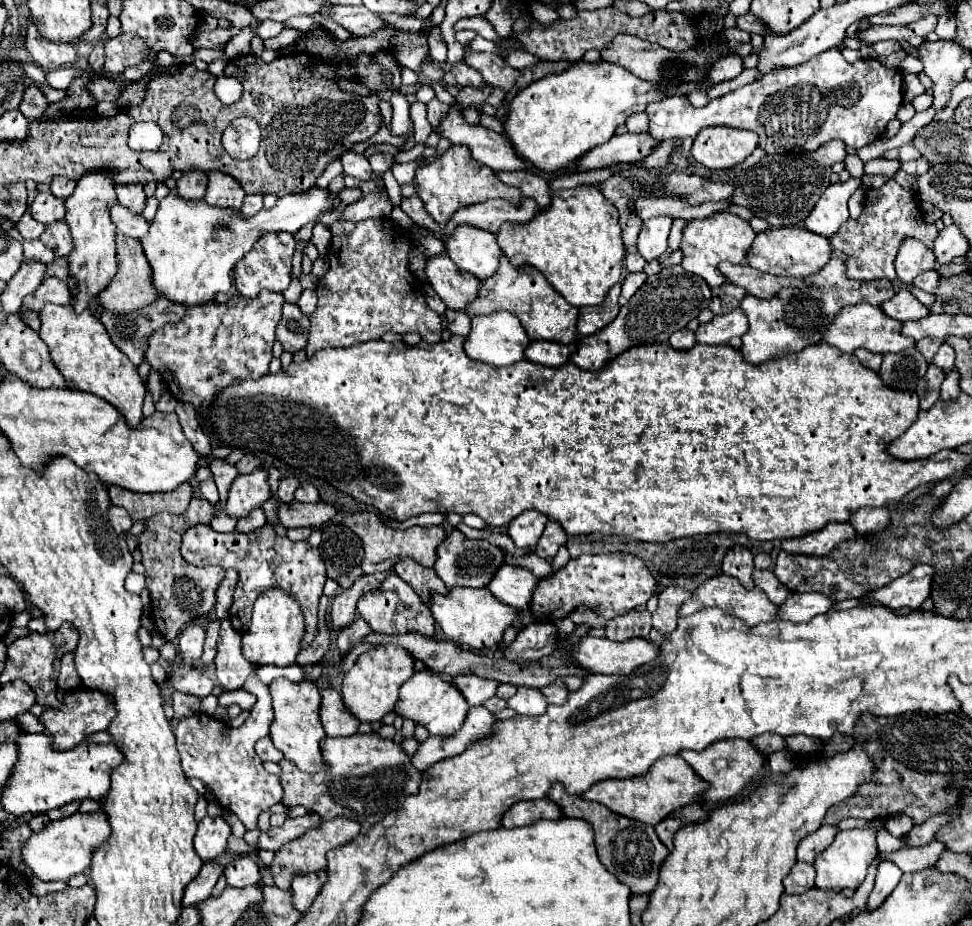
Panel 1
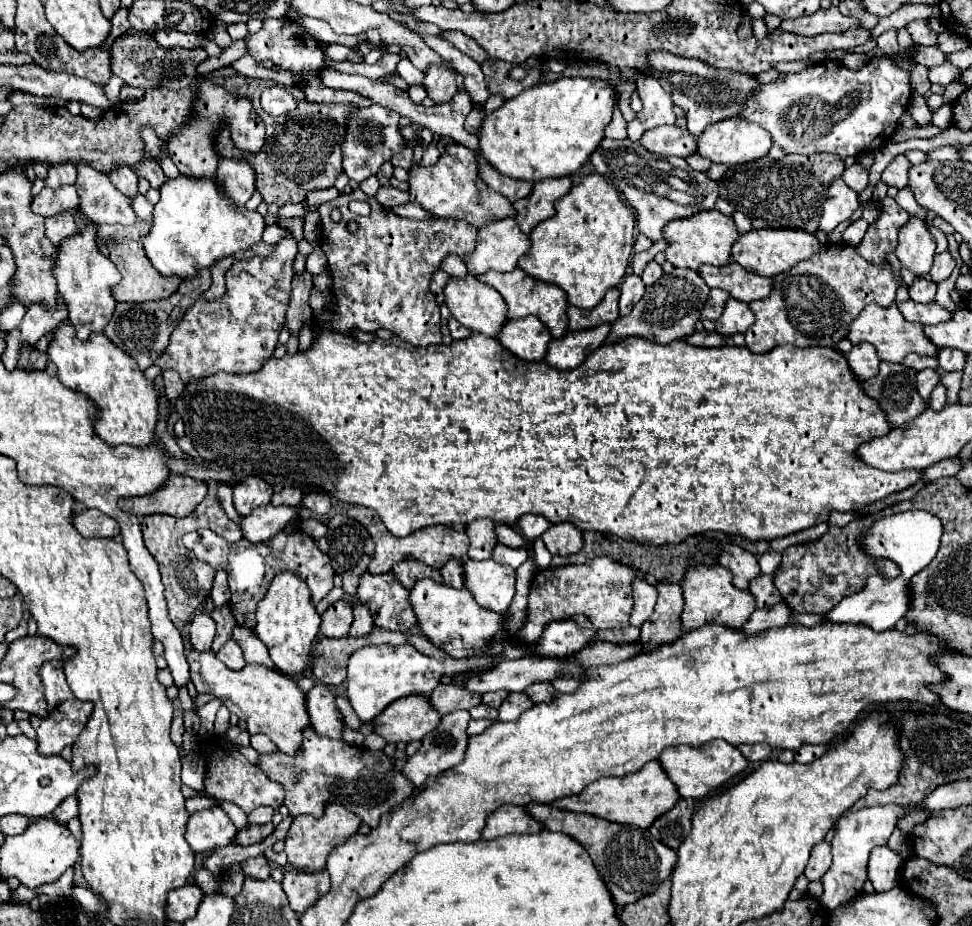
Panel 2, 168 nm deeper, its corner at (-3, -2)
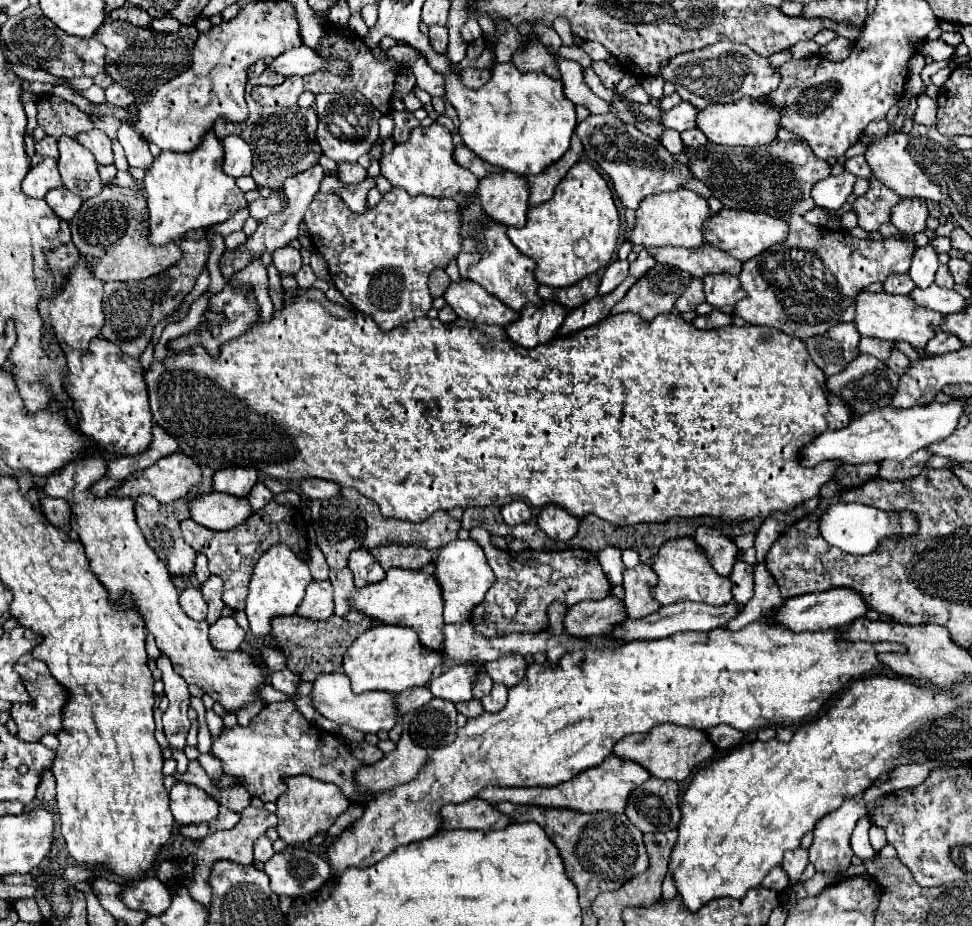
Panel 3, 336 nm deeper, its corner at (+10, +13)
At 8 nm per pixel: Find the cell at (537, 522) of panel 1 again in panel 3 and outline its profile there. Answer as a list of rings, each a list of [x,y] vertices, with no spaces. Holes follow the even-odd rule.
[[[512,501],[512,503],[504,505],[504,507],[500,509],[500,515],[502,515],[502,519],[504,519],[504,523],[506,523],[508,527],[516,527],[516,525],[520,525],[520,523],[526,523],[526,521],[530,521],[530,517],[532,517],[530,507],[528,507],[524,501]]]

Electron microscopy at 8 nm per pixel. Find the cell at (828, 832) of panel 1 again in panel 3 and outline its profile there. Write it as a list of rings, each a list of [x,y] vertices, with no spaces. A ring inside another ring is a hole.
[[[798,847],[794,851],[784,853],[784,861],[782,861],[780,867],[786,871],[786,875],[790,879],[790,885],[794,885],[802,877],[806,865],[808,865],[808,851],[802,849],[802,847]]]

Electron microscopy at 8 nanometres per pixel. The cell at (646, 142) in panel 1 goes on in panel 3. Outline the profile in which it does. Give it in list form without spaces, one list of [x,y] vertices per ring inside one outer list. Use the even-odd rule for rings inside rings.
[[[682,101],[680,105],[676,105],[674,109],[670,109],[662,115],[662,123],[666,129],[676,129],[682,133],[686,129],[696,127],[696,115],[698,115],[698,109],[692,107],[692,103]]]

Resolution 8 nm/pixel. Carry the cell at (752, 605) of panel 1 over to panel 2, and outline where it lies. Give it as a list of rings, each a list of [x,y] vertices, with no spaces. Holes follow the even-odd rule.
[[[721,564],[713,568],[705,568],[705,566],[689,568],[685,574],[685,580],[681,582],[681,588],[685,596],[685,608],[681,614],[681,622],[685,630],[697,628],[709,622],[727,624],[731,628],[737,628],[737,624],[745,624],[745,620],[749,620],[749,612],[757,610],[757,602],[753,602],[753,596],[749,596],[749,592],[735,588],[731,582],[731,572],[723,568]]]

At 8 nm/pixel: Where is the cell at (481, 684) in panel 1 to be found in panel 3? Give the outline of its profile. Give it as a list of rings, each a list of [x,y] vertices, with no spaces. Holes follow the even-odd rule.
[[[426,687],[408,689],[408,693],[398,693],[394,697],[394,703],[396,703],[396,709],[398,709],[398,717],[402,717],[404,713],[414,711],[414,709],[426,705],[428,699],[432,699],[432,693]]]

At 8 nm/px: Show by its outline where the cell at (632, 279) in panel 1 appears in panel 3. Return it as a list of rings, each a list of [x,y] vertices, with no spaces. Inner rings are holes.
[[[614,261],[606,267],[602,279],[600,279],[600,287],[598,287],[598,293],[600,295],[606,295],[610,291],[614,291],[628,275],[628,261]]]

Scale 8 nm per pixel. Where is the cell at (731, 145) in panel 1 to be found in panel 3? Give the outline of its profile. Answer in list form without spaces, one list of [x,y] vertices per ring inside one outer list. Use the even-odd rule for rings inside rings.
[[[742,97],[732,105],[710,105],[698,113],[698,129],[704,131],[708,141],[718,145],[768,145],[768,141],[776,139],[780,127],[780,109],[768,99],[752,101],[750,97]]]

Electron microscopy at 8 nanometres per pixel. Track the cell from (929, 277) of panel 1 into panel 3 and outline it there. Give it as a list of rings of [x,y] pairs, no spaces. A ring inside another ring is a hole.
[[[892,275],[884,281],[884,291],[892,293],[892,295],[910,295],[910,291],[914,287],[916,285],[908,275]]]

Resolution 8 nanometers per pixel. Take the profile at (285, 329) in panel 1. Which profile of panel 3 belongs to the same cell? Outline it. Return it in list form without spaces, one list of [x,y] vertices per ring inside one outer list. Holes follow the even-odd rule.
[[[286,245],[286,247],[280,247],[276,249],[274,253],[274,265],[280,273],[288,273],[288,275],[294,275],[300,267],[302,267],[302,259],[300,259],[300,251]]]

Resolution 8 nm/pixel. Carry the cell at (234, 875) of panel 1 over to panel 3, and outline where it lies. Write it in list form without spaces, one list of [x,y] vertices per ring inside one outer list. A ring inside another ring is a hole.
[[[262,835],[262,837],[256,841],[256,845],[254,845],[254,859],[256,859],[256,861],[266,863],[272,855],[274,855],[272,841],[270,841],[266,835]]]

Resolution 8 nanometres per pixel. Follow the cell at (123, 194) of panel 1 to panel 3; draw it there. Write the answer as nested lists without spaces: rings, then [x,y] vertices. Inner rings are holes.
[[[90,129],[90,131],[76,135],[76,139],[80,145],[84,145],[94,155],[96,163],[100,165],[112,163],[112,143],[106,133],[102,133],[100,129]]]

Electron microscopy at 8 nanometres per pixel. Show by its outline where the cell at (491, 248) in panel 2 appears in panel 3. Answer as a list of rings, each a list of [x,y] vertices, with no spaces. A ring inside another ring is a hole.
[[[502,171],[480,179],[478,195],[484,211],[506,227],[524,227],[528,213],[528,181],[526,177]]]

